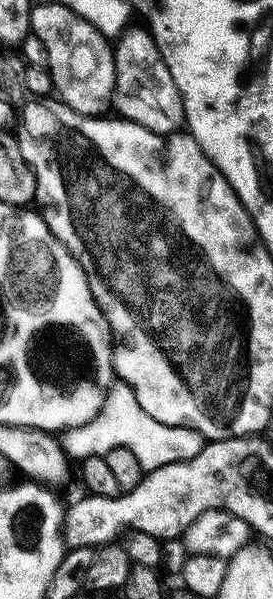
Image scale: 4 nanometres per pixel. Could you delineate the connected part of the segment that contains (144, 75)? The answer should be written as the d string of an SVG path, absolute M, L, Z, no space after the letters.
M130 27L126 29L115 42L114 56L116 58L116 78L112 87L111 108L116 108L120 112L117 114L123 120L138 123L155 133L167 135L177 132L185 124L184 100L174 83L174 75L170 75L170 71L158 51L156 40L153 39L147 28L135 29L135 27Z

